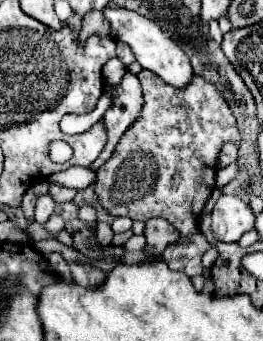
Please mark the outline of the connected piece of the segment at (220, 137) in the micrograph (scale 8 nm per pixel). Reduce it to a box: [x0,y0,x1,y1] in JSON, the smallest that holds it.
[96,70,240,276]

